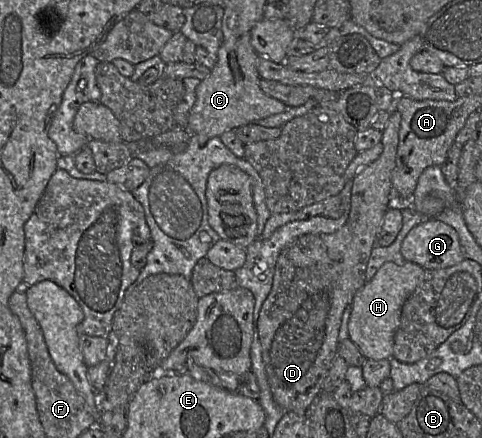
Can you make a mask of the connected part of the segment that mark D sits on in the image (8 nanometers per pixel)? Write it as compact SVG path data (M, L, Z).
M392 109L383 131L383 152L380 157L360 170L353 179L348 221L332 234L305 234L282 250L276 263L274 282L258 320L262 358L275 402L285 412L308 415L334 360L339 356L339 332L345 309L356 293L366 284L366 270L384 221L392 206L392 171L396 167L401 125L400 113Z

